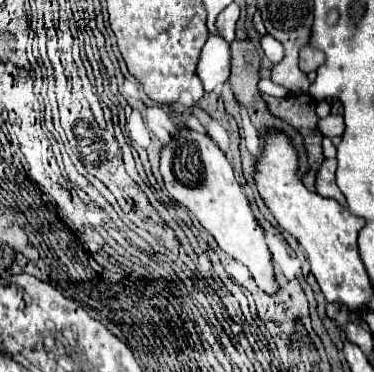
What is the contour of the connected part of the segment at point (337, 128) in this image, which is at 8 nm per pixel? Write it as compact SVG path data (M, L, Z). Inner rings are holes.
M328 115L318 121L318 127L324 137L340 137L344 133L344 121L340 115Z

